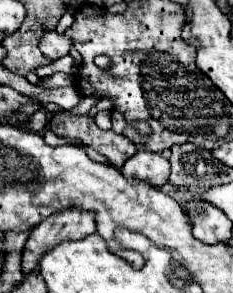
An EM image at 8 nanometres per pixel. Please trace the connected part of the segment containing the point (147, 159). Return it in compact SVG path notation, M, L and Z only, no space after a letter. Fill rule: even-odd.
M139 146L137 152L121 168L125 178L143 180L155 188L167 184L169 170L171 170L169 160L163 154L147 150L145 146Z

